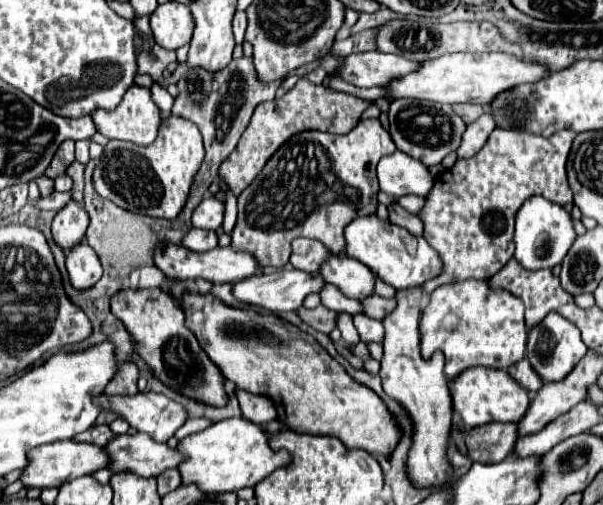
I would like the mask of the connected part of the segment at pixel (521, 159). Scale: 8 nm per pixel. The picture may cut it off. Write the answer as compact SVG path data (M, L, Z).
M495 128L485 142L485 146L467 160L457 160L453 168L445 170L431 194L427 196L427 202L419 214L419 218L425 224L425 240L439 252L443 260L443 274L429 280L423 290L431 294L429 290L435 290L443 284L451 282L461 282L467 278L475 280L489 280L493 278L511 258L513 258L513 228L515 228L515 214L521 204L531 198L531 196L543 196L559 206L565 206L573 202L573 192L567 182L567 156L571 150L571 144L575 140L573 130L561 130L555 132L549 138L543 136L533 136L531 132L517 132L517 130L503 130Z

